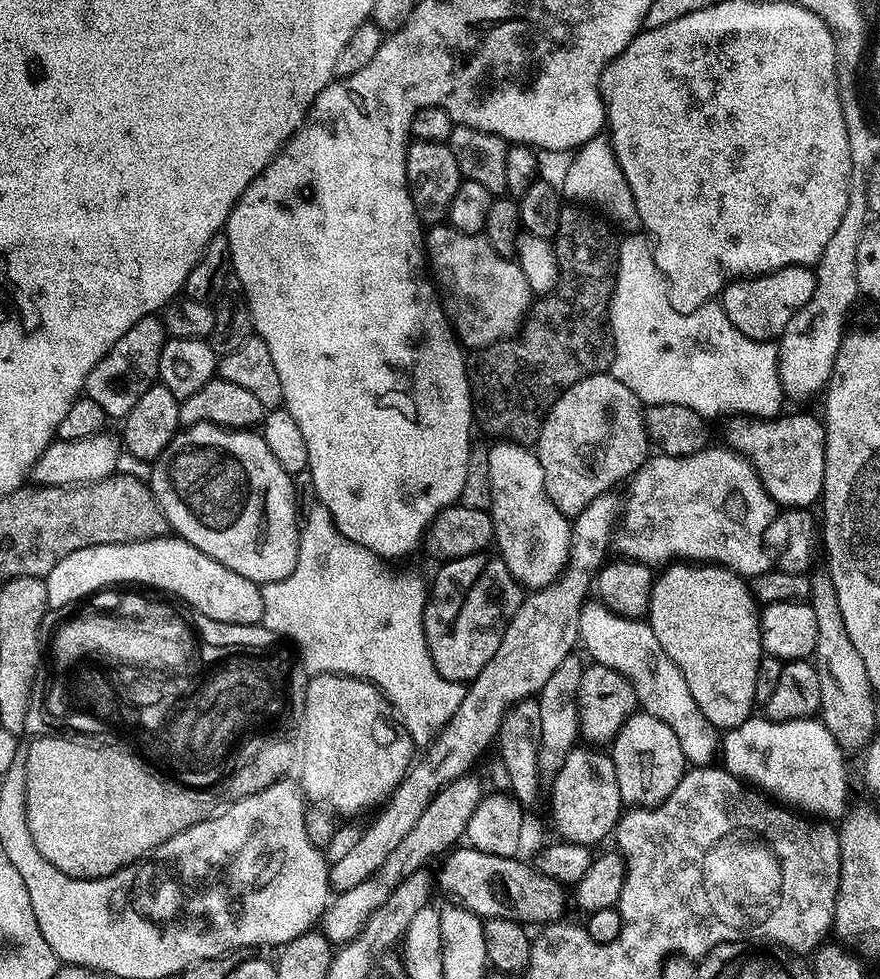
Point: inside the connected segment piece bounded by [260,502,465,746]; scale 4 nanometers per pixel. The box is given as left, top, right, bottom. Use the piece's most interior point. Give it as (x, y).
(349, 612)

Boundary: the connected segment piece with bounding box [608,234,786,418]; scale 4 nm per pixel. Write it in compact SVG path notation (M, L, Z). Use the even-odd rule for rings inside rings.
M628 234L619 241L619 246L616 289L612 295L612 307L608 310L612 341L616 347L616 357L612 359L610 369L612 376L629 388L644 406L673 403L674 406L689 407L703 418L722 416L726 412L753 418L781 415L780 403L785 403L786 397L780 385L777 345L770 340L755 340L742 334L716 302L704 304L690 314L678 314L678 310L670 306L668 281L656 265L653 241L644 234Z

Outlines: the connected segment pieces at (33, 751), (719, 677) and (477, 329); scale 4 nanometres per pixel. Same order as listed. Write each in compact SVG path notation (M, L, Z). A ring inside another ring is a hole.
M40 736L33 744L29 743L27 749L24 801L28 807L30 838L34 838L38 854L42 854L50 866L75 880L100 880L130 867L151 856L156 848L170 842L170 838L182 834L182 830L206 822L218 808L216 796L212 793L215 791L181 784L153 770L131 751L95 748L92 744L67 740L64 736Z
M676 562L665 567L664 572L652 581L652 596L649 598L646 622L654 630L662 650L682 670L698 710L718 730L729 730L753 715L756 707L754 677L762 655L760 646L760 612L752 594L749 581L736 575L729 568L721 568L707 562Z
M441 222L427 229L426 260L448 323L465 349L485 348L520 331L534 294L520 265L498 254L487 236L466 234Z

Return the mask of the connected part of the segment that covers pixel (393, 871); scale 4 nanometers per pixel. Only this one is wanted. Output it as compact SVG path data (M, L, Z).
M472 774L461 776L460 779L451 780L444 785L430 802L430 806L426 806L422 818L414 822L414 830L410 830L410 834L406 834L406 838L402 838L402 842L394 846L394 854L390 854L390 858L382 862L382 866L373 876L366 878L366 882L358 882L354 890L337 892L331 897L322 917L322 931L333 946L345 945L355 939L366 927L372 912L386 902L400 882L414 874L416 869L425 867L431 856L436 856L439 852L447 853L465 839L470 818L482 799L480 784L474 777Z

